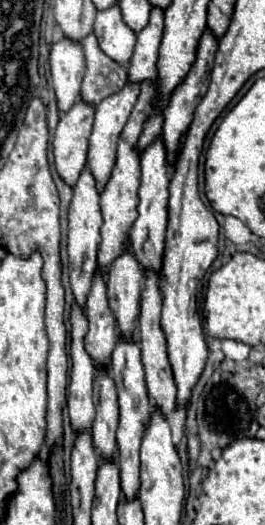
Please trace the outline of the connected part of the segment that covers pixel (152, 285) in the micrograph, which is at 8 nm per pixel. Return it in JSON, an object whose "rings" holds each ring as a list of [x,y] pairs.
{"rings":[[[147,273],[145,275],[145,289],[141,295],[141,313],[139,313],[139,347],[141,347],[141,361],[143,361],[143,369],[145,369],[145,383],[147,383],[147,393],[149,399],[153,401],[153,405],[159,405],[159,409],[163,409],[163,415],[169,417],[175,411],[177,405],[177,385],[173,379],[173,371],[167,359],[167,343],[165,343],[165,335],[163,329],[159,325],[161,319],[161,305],[163,305],[163,297],[159,293],[159,283],[157,283],[157,275]]]}

